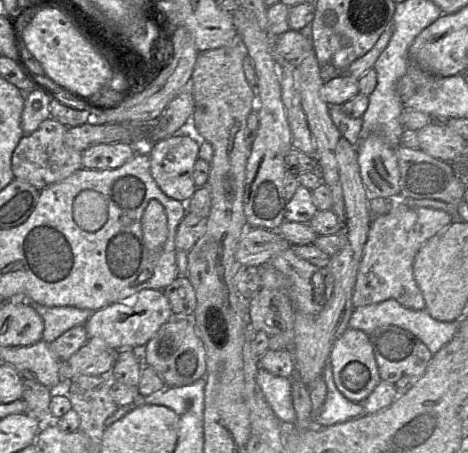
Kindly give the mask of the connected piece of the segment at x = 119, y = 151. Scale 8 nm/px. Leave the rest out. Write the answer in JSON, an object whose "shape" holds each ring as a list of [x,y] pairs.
{"shape":[[[128,143],[98,144],[82,152],[82,166],[86,169],[116,169],[136,154],[136,148]]]}

